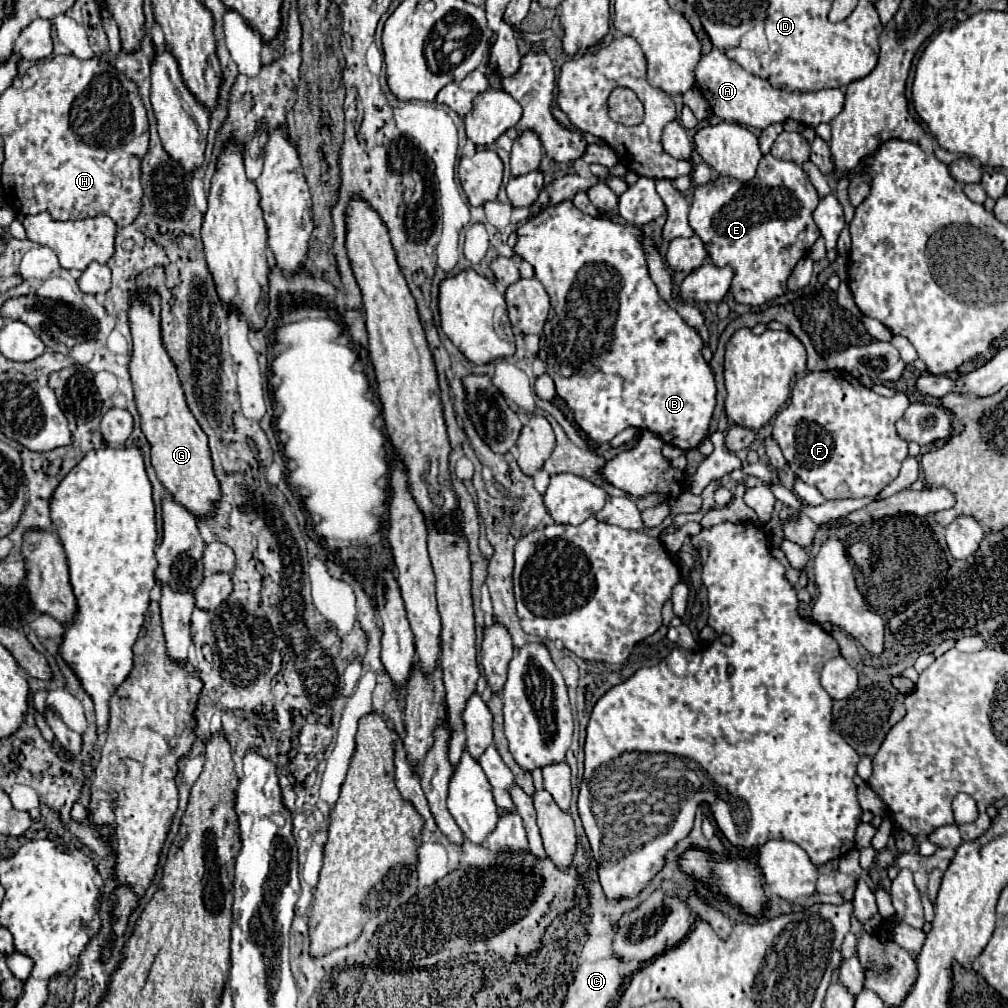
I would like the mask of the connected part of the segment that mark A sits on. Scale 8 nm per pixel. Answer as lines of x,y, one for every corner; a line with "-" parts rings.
715,47
707,55
701,55
695,69
695,79
697,89
707,99
713,115
723,121
735,121
753,129
765,129
773,123
785,123
787,119
817,127
835,119
845,103
845,95
841,89
821,89
815,93
789,93
783,89
775,89
769,81
745,71
741,65
737,65
737,61
729,59

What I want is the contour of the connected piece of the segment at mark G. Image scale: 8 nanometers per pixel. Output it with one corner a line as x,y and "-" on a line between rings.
143,289
129,291
127,321
133,337
129,371
135,391
135,405
141,417
141,431
151,445
151,465
155,467
159,481
175,497
175,501
185,505
193,515
201,517
209,513
213,509
213,503
219,499
219,483
213,475
207,435
201,431
199,423
185,403
177,369
163,343
159,293
153,291
153,305
147,305

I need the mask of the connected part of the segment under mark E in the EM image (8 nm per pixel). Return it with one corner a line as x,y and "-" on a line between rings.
765,155
755,179
749,183
741,183
733,177
717,177
715,181
699,185
693,193
689,225
705,243
709,259
715,265
729,265
735,269
735,277
731,283
731,293
735,295
735,301
743,305
763,305
785,293
785,285
795,263
809,253
811,245
821,235
813,221
813,209
817,209
817,201
817,189
813,187
801,165

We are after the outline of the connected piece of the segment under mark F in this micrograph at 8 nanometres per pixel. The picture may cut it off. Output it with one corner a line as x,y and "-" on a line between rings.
807,373
797,379
791,393
791,403
777,413
773,421
773,439
781,447
795,475
807,485
817,487
827,499
871,497
881,493
899,475
901,463
907,457
907,441
903,437
897,437
895,429
895,423
903,417
907,405
907,395
897,393
891,399
881,397
861,385
851,373

